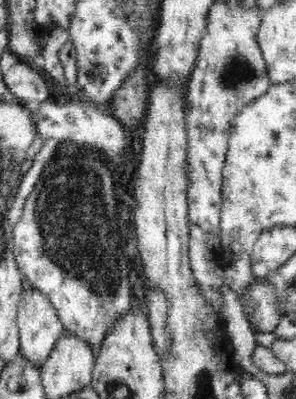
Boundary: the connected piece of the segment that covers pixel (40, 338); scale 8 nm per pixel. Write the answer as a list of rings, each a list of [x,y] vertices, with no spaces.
[[[29,288],[18,301],[17,325],[21,344],[19,352],[41,368],[65,329],[58,311],[42,291]]]

